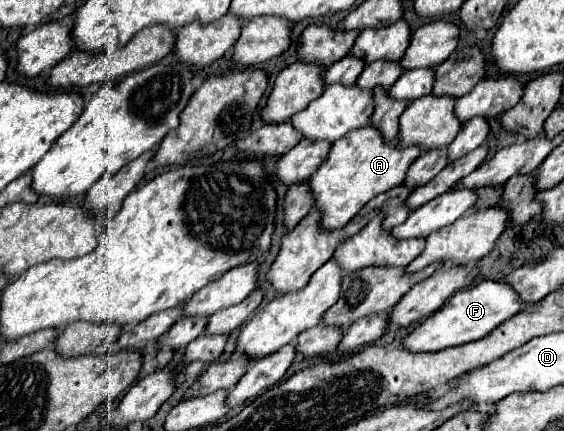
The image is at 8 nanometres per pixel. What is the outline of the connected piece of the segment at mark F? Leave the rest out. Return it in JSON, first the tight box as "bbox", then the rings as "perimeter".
{"bbox":[398,279,520,353],"perimeter":[[[484,279],[468,289],[454,293],[448,299],[448,305],[444,303],[436,313],[432,313],[418,327],[414,327],[400,341],[398,347],[412,351],[412,353],[434,353],[434,351],[442,351],[446,347],[472,343],[472,341],[486,337],[492,329],[496,329],[502,321],[510,319],[516,313],[520,313],[520,301],[518,301],[516,291],[502,281]]]}

